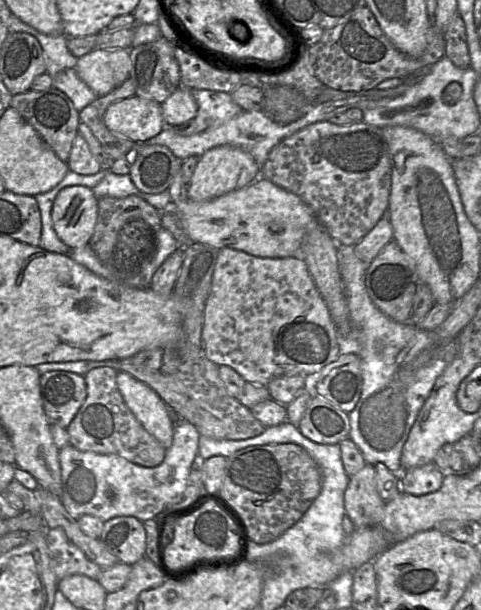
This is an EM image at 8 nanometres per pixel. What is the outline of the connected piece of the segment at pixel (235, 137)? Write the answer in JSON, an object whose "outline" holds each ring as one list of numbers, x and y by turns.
{"outline":[[242,111,218,127,208,127,206,130,191,136,181,136,175,132,173,127,166,126,159,134,141,144,165,146,181,161,190,156,202,156,206,151,217,146,236,146,254,158,260,167,261,174,261,167,275,145,308,125,323,121,323,118,320,118,320,120,313,119,313,115,309,111,298,120,283,125,270,120,262,111]]}

